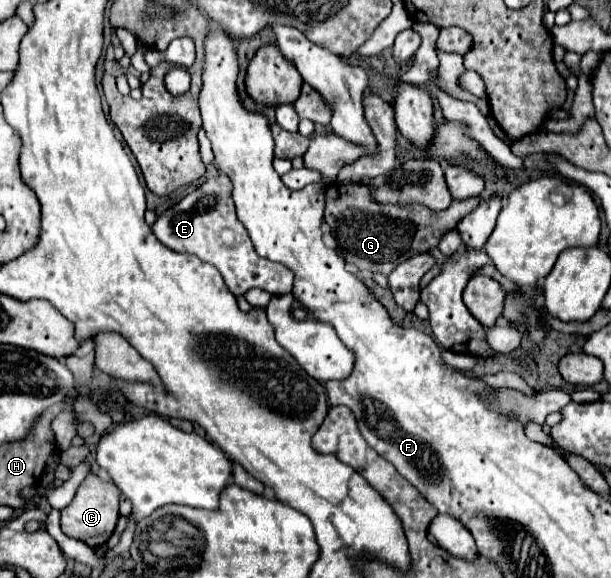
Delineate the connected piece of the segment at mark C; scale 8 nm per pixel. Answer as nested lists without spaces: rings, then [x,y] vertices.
[[[89,473],[79,485],[75,499],[61,511],[61,529],[65,535],[87,543],[89,547],[101,547],[113,535],[119,519],[119,497],[121,491],[113,481],[103,481],[95,473]]]

